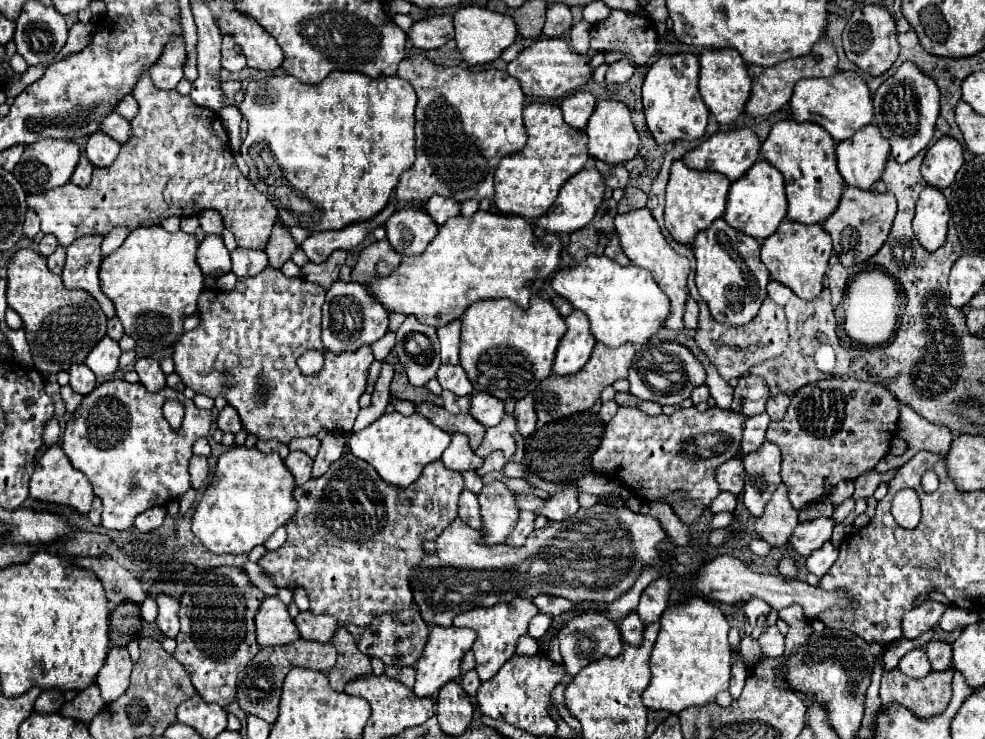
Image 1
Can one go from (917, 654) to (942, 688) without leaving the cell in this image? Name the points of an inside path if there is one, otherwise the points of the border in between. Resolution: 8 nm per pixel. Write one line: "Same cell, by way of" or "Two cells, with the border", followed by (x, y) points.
Two cells, with the border (896, 669), (904, 673), (904, 675), (909, 675), (910, 677), (915, 678), (926, 677), (928, 673), (931, 673), (931, 671)

